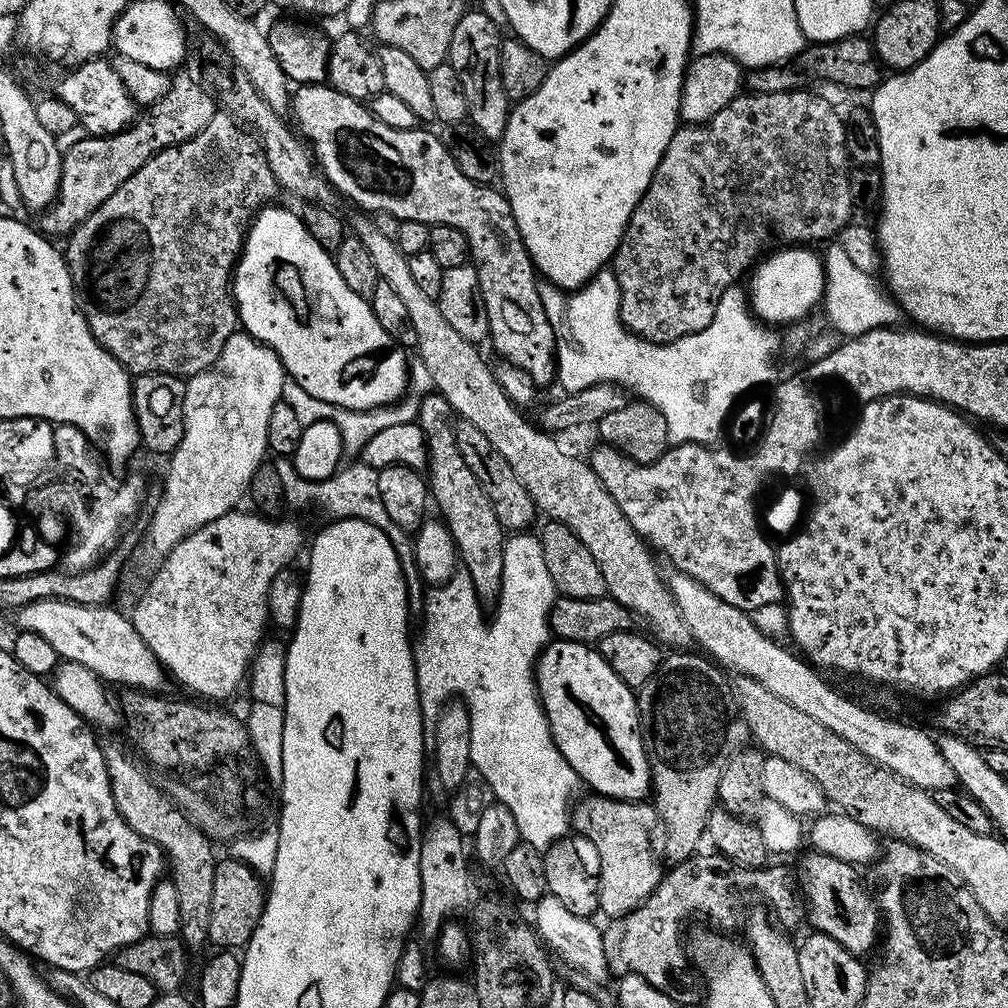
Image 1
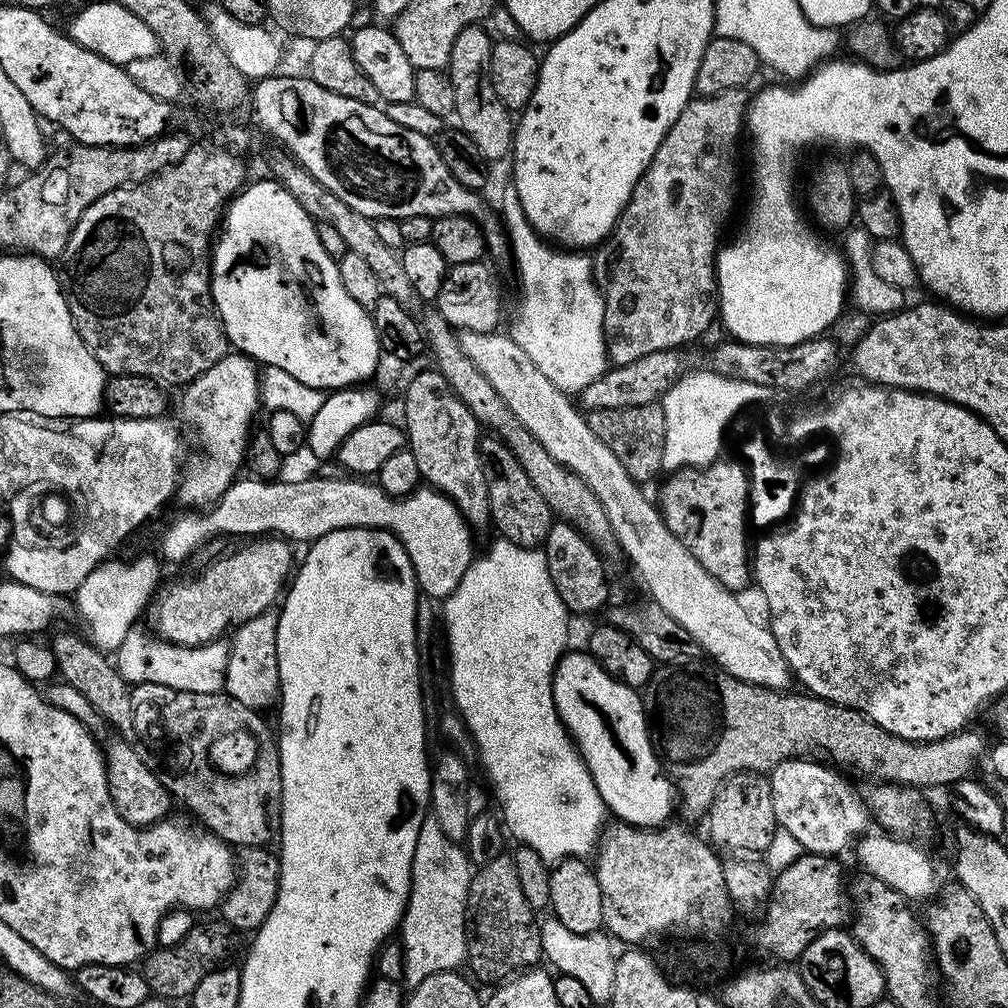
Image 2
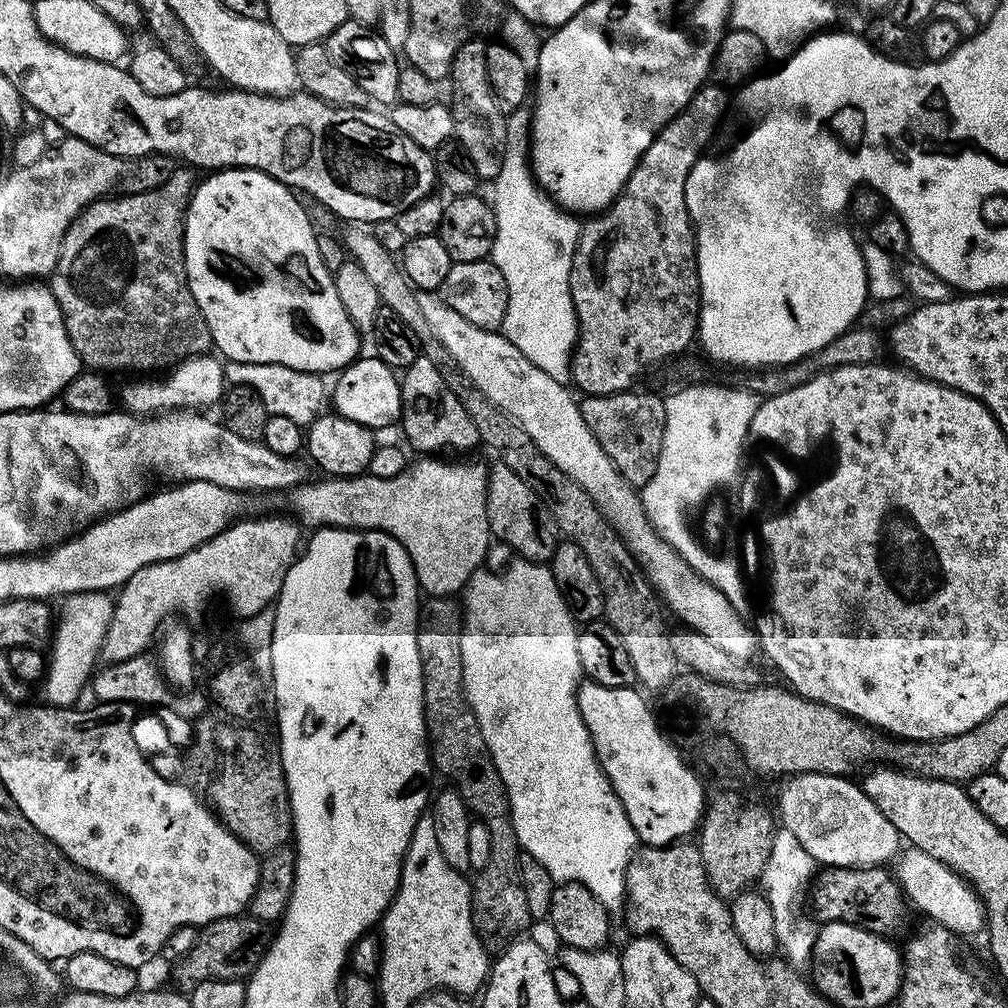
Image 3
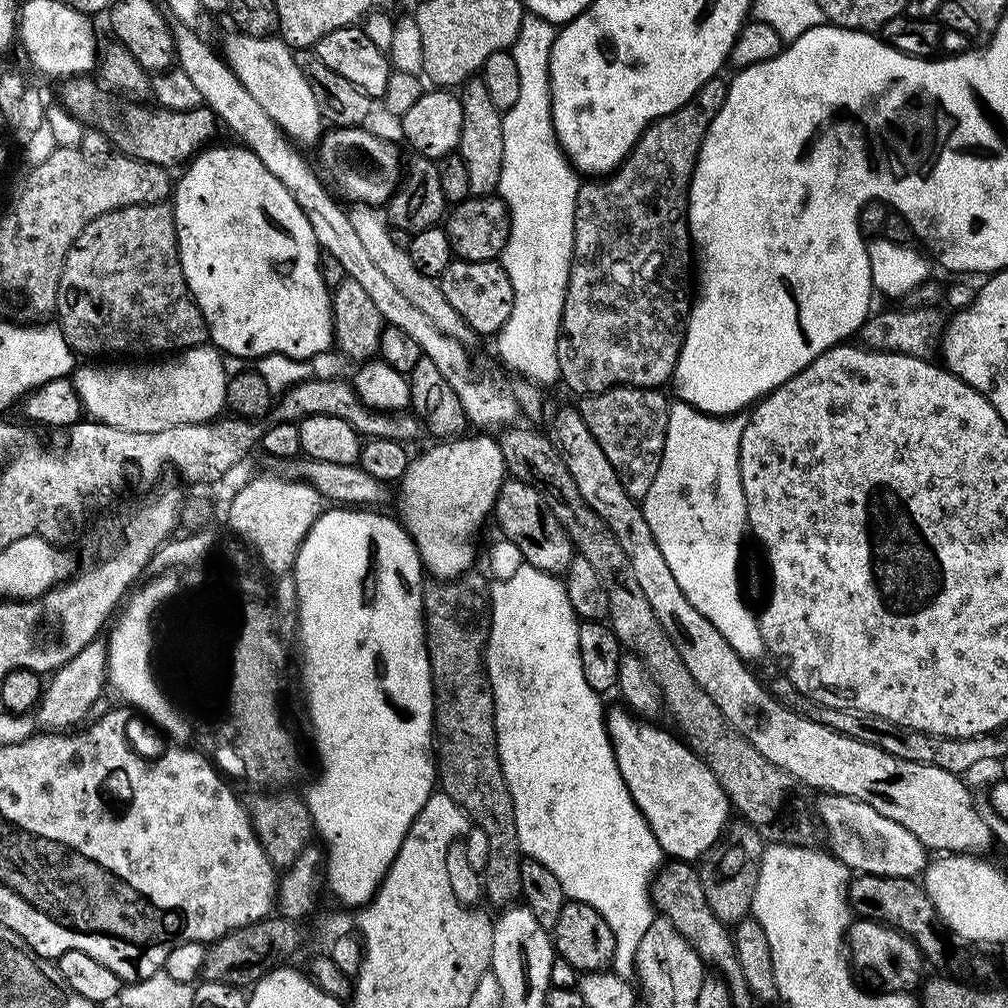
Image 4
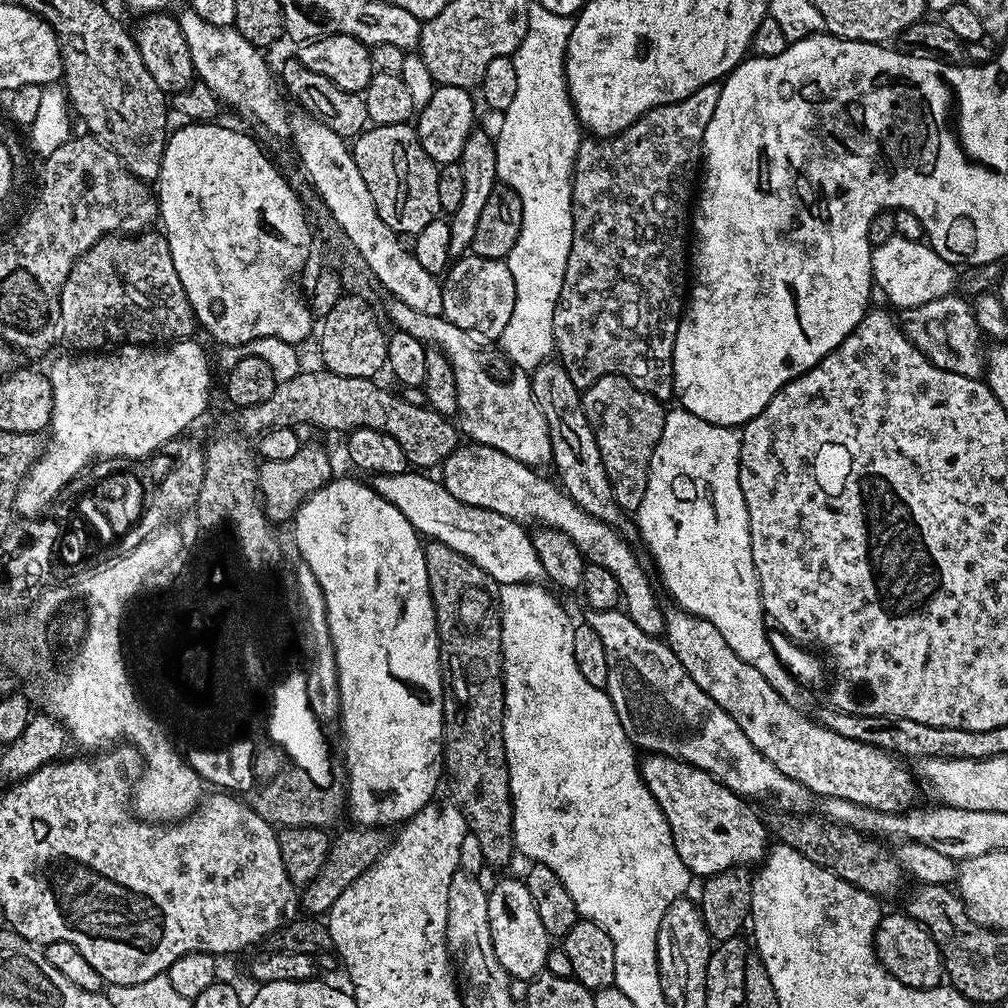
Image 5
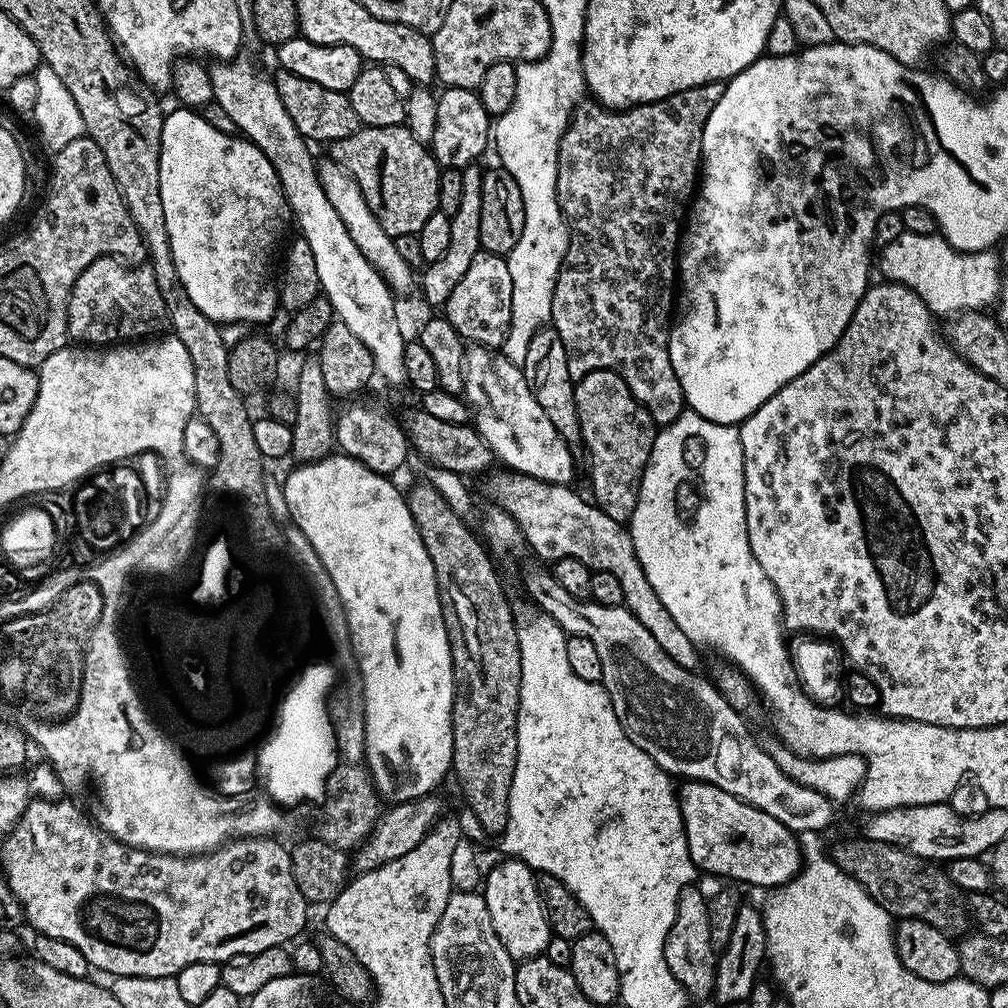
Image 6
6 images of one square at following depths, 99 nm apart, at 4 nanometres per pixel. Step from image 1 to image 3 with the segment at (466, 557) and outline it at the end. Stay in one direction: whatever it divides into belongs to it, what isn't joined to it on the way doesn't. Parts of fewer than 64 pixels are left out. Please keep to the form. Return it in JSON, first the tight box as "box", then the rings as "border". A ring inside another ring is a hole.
{"box":[400,358,482,462],"border":[[[421,358],[411,365],[402,376],[402,395],[400,397],[400,415],[404,432],[408,435],[406,447],[420,462],[444,462],[440,460],[464,460],[472,456],[482,445],[482,437],[470,410],[462,406],[462,398],[450,390],[446,378],[438,374],[427,358]]]}

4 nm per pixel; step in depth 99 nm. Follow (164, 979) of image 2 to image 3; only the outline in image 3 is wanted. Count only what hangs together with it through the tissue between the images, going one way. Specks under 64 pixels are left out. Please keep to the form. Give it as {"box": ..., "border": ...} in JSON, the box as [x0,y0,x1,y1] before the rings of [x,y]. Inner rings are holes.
{"box":[168,914,266,986],"border":[[[236,914],[213,920],[197,935],[196,941],[180,956],[171,959],[168,972],[180,984],[195,986],[211,980],[235,980],[247,977],[264,953],[266,932],[259,924],[241,918]]]}

